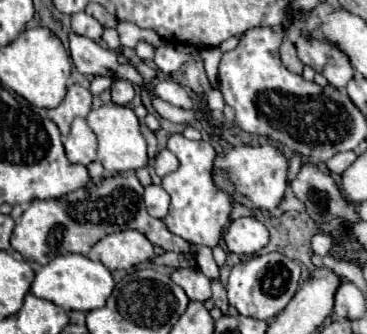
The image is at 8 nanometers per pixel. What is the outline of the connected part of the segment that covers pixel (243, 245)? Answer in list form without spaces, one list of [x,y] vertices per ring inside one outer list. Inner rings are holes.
[[[247,216],[247,218],[231,220],[231,224],[227,226],[227,230],[223,234],[223,240],[225,240],[229,252],[239,254],[239,256],[243,256],[243,254],[251,256],[267,246],[269,232],[257,218]]]

